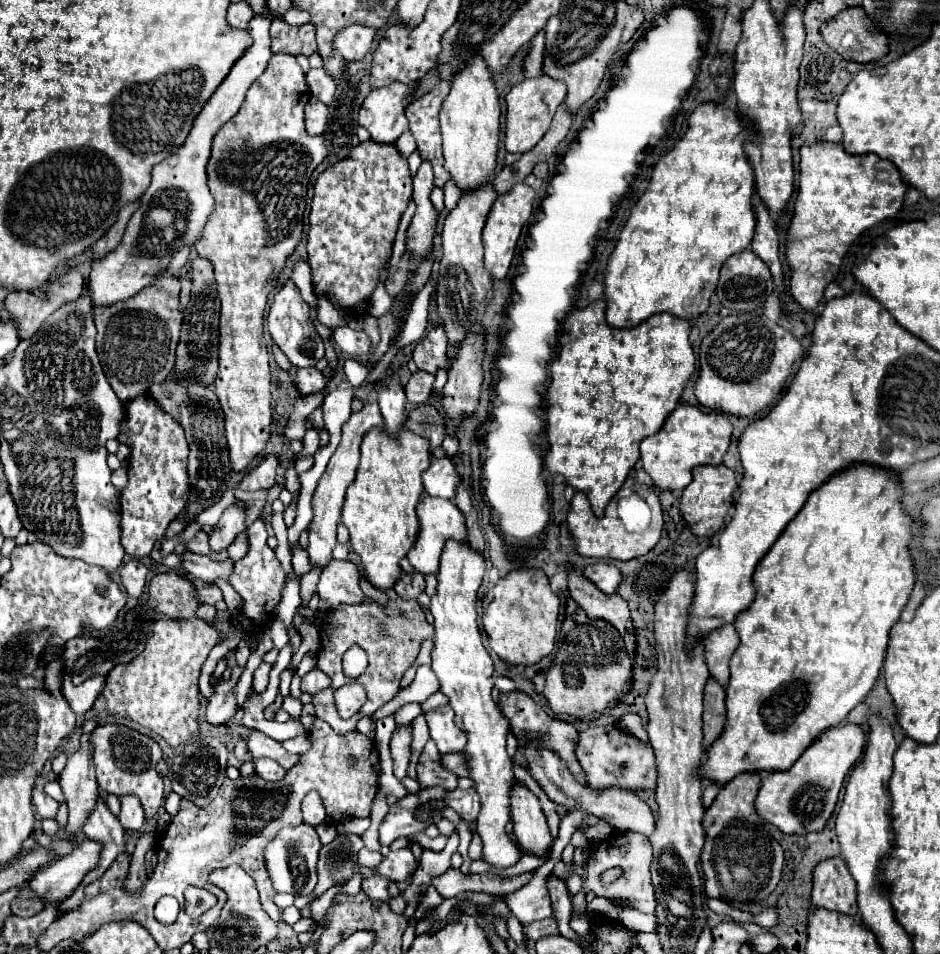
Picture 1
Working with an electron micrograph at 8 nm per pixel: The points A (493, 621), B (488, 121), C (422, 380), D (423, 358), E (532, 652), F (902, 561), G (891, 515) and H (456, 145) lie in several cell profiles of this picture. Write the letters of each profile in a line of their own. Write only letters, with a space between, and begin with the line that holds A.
A E
B H
C
D
F G

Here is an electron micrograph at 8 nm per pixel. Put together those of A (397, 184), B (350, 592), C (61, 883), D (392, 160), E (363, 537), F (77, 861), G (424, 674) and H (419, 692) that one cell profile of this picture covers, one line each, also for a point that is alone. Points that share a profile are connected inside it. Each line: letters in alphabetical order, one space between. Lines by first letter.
A D
B
C F
E
G H

